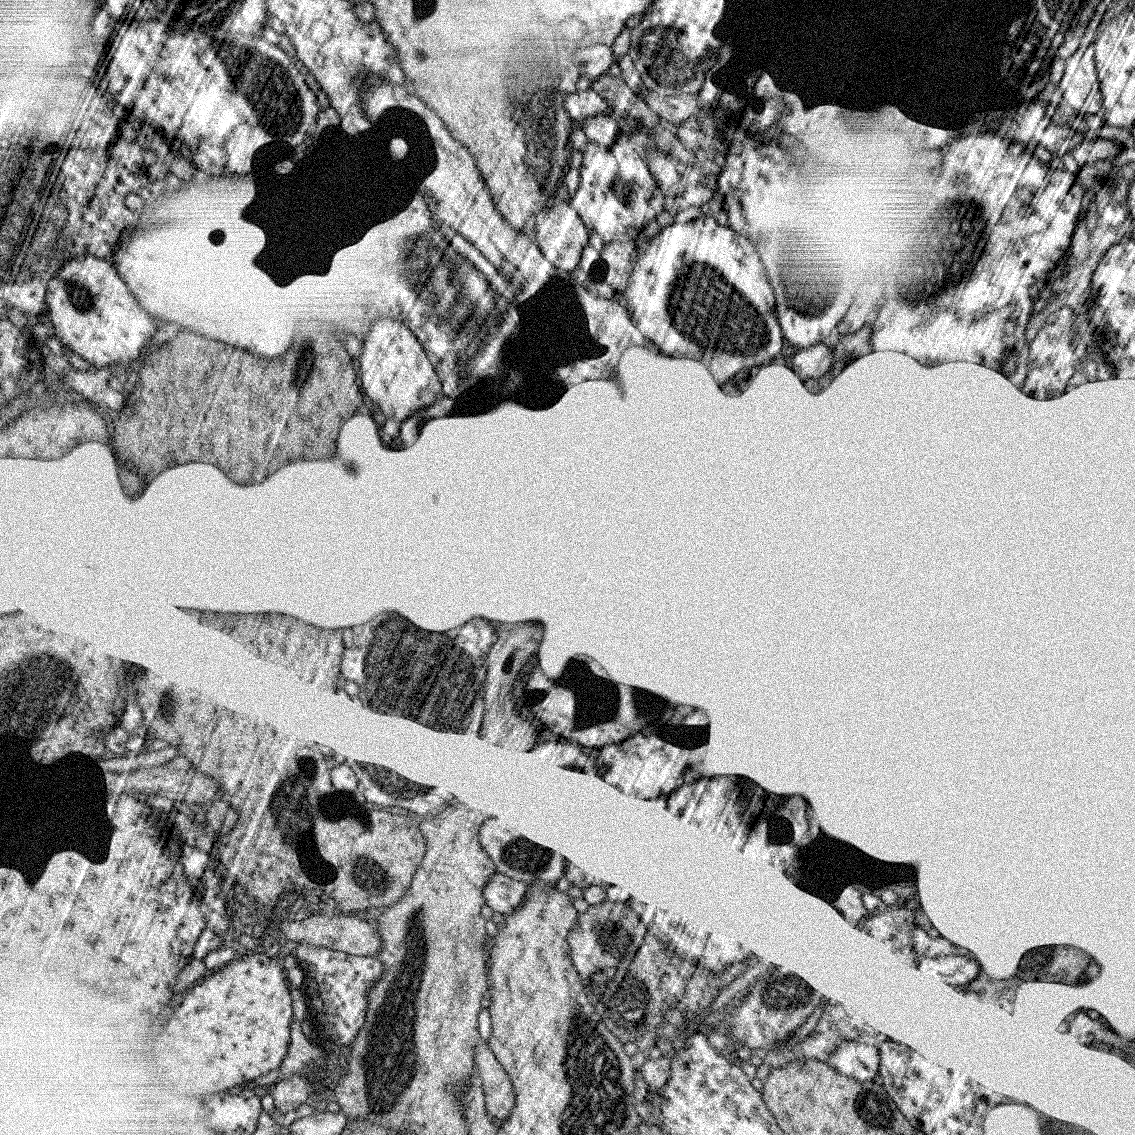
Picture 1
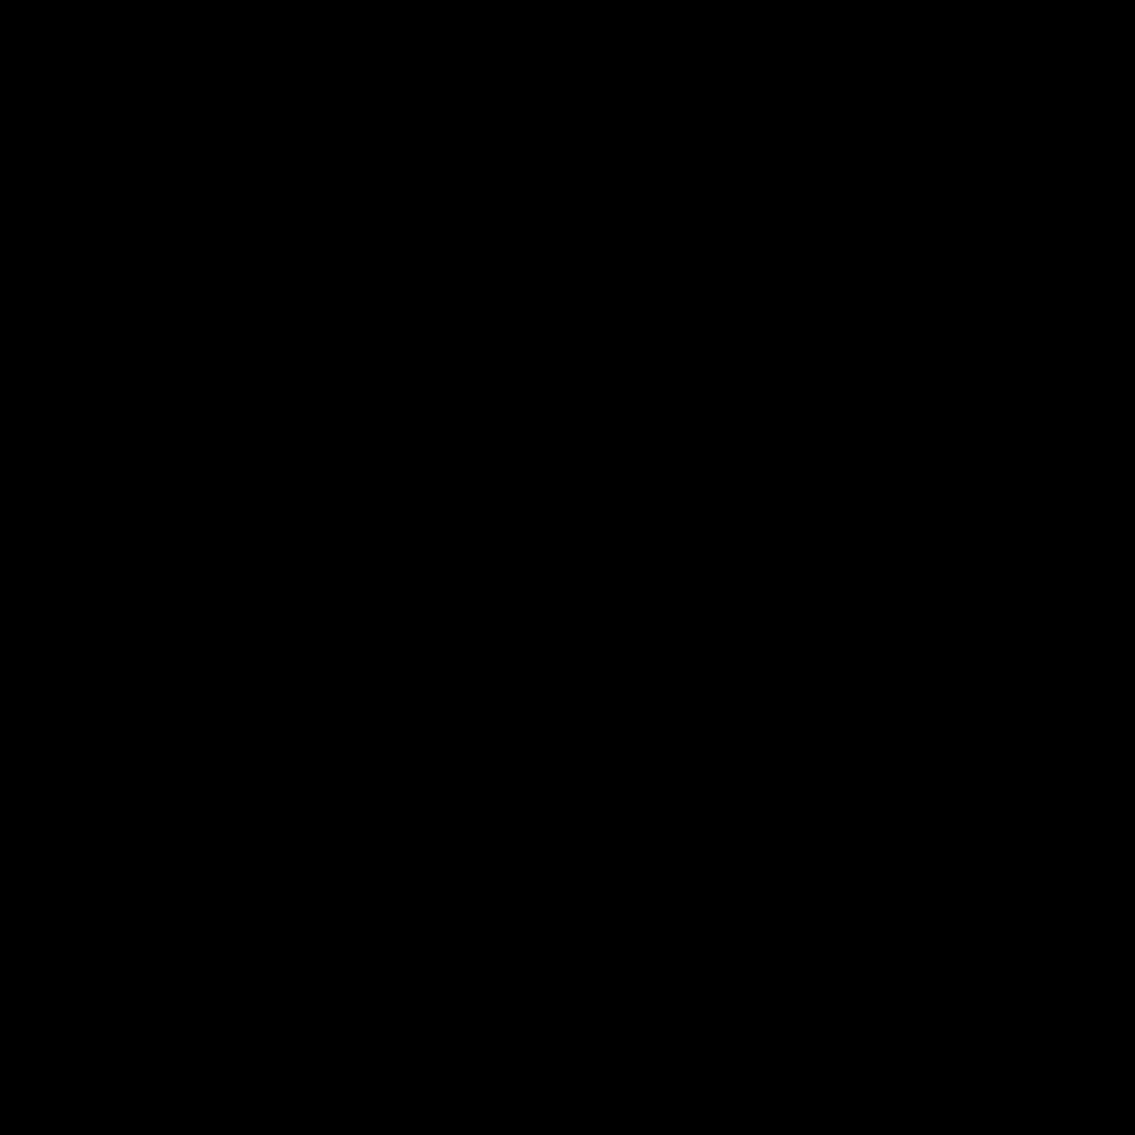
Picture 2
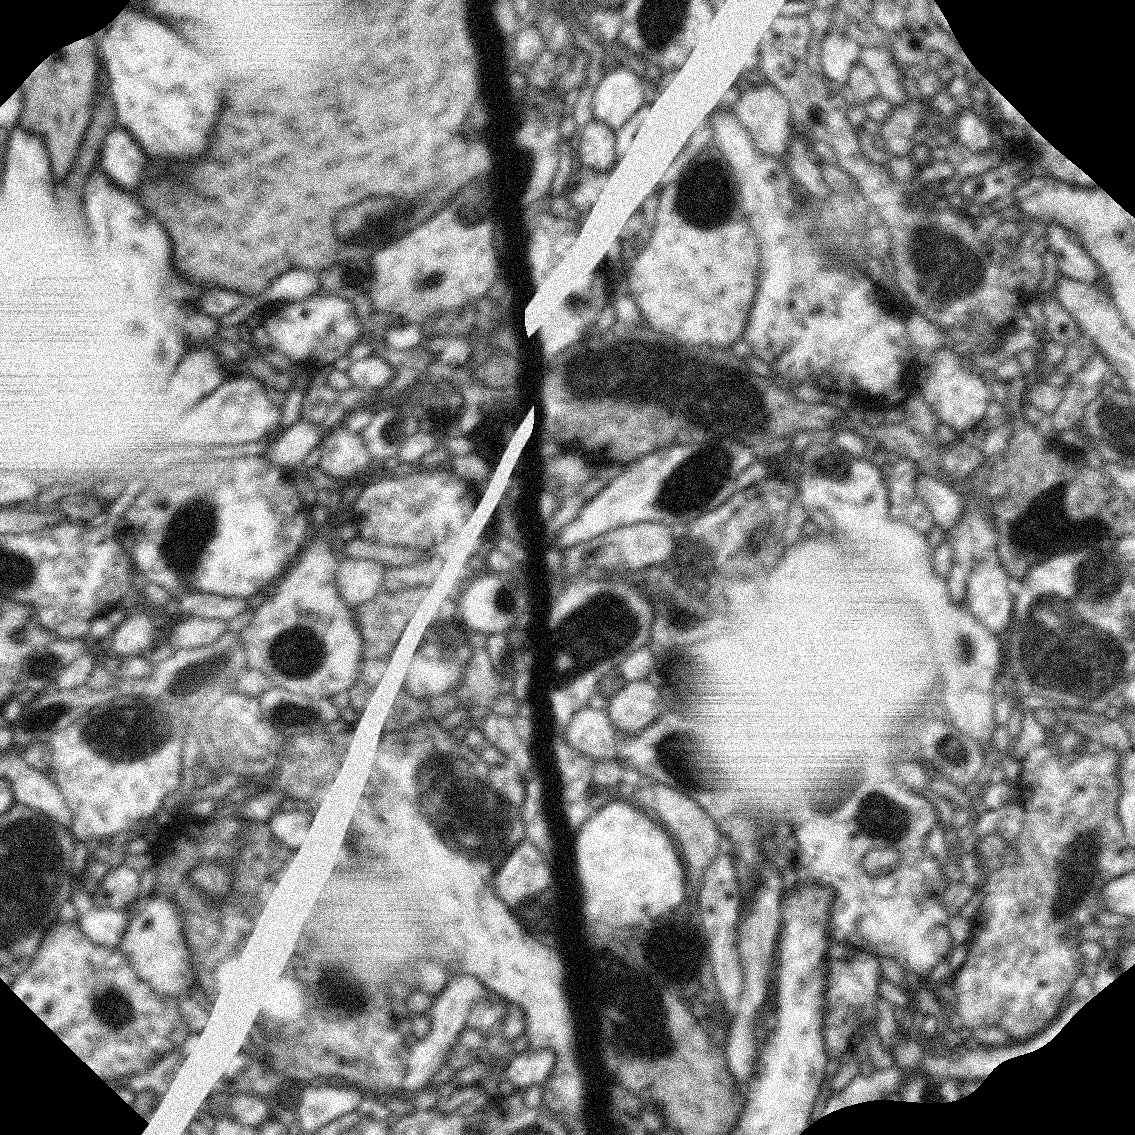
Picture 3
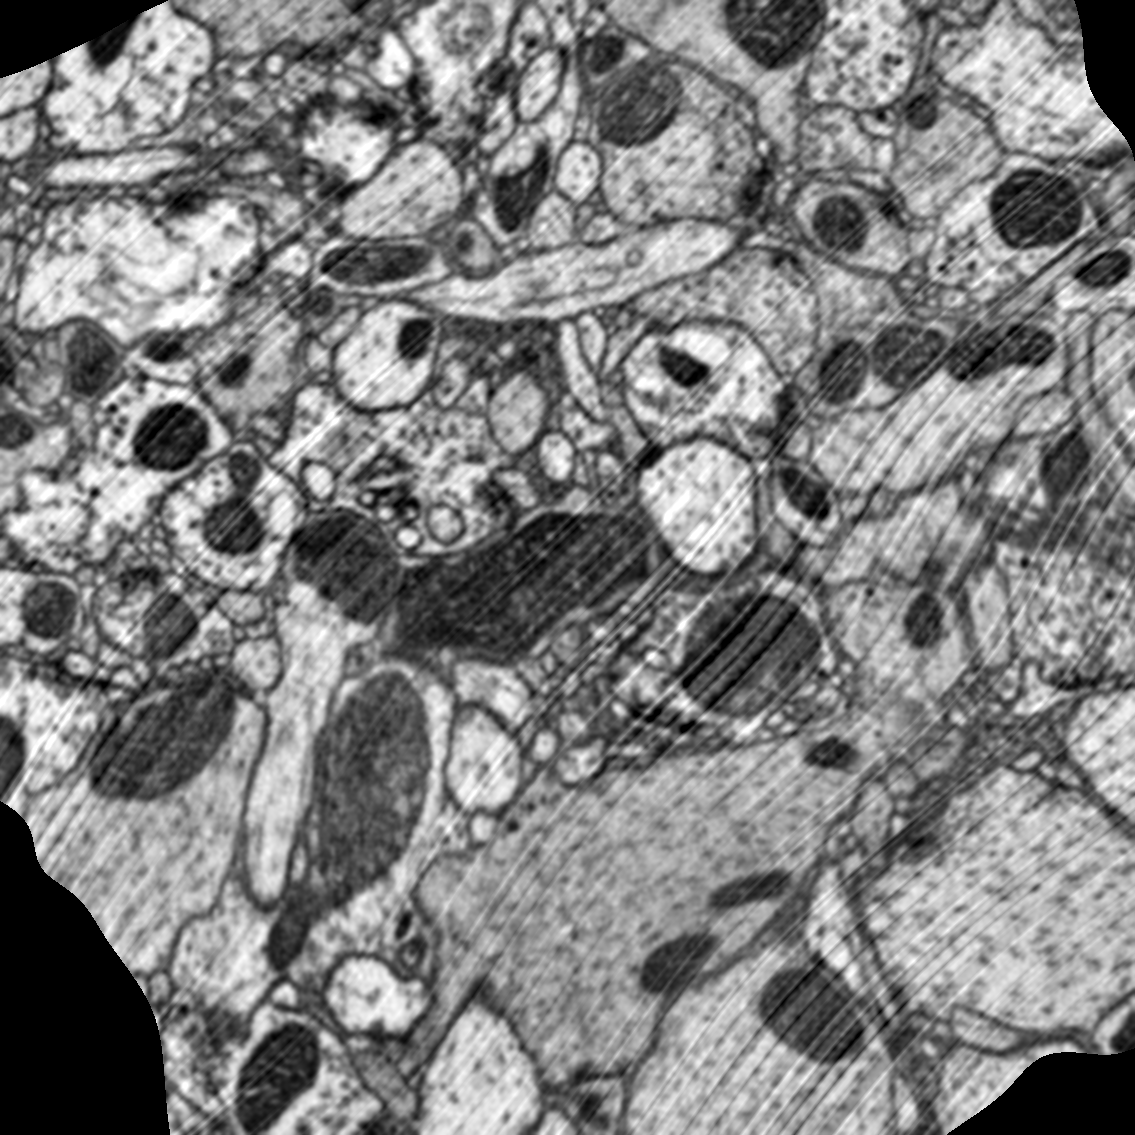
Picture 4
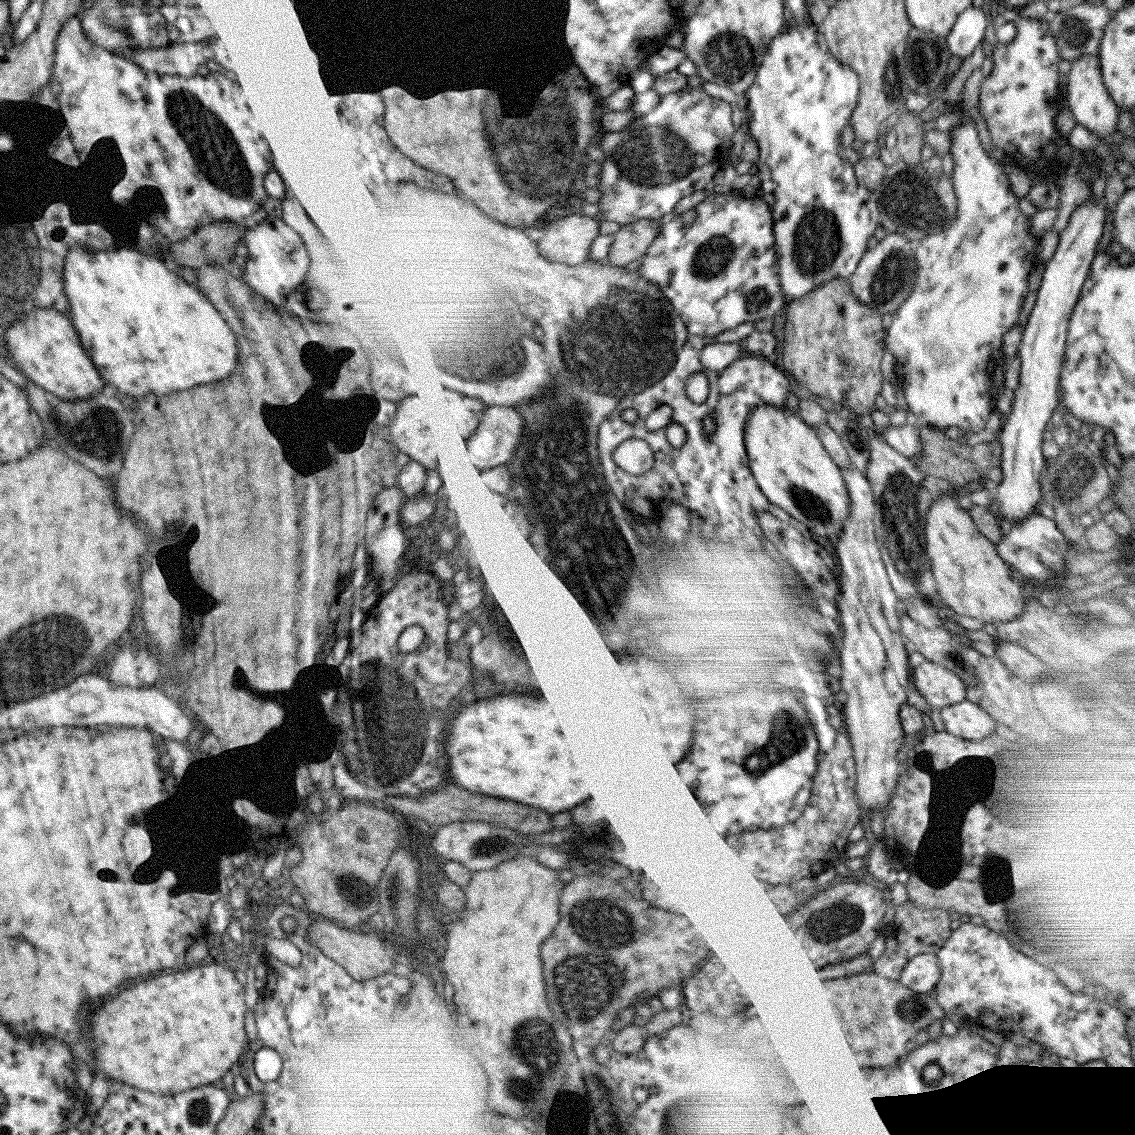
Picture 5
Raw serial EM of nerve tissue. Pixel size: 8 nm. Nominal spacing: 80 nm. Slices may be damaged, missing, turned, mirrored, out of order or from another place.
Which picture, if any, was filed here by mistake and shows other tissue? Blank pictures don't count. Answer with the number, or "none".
3

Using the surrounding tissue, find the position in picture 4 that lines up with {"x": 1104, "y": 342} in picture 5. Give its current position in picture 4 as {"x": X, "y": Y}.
{"x": 108, "y": 110}

